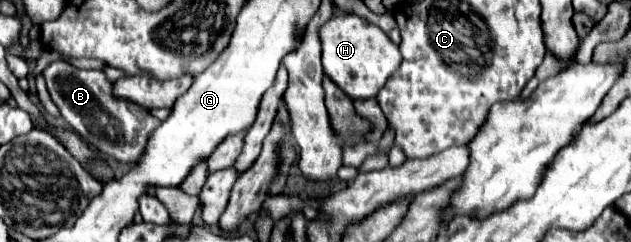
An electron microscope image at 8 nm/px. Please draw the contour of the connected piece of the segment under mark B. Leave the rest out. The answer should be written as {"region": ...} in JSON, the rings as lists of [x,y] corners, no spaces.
{"region":[[[58,59],[52,61],[42,77],[46,87],[58,105],[64,121],[94,149],[106,157],[114,157],[120,163],[138,163],[144,155],[146,139],[160,125],[160,121],[138,103],[116,99],[112,95],[112,83],[106,79],[104,71],[84,71]]]}

